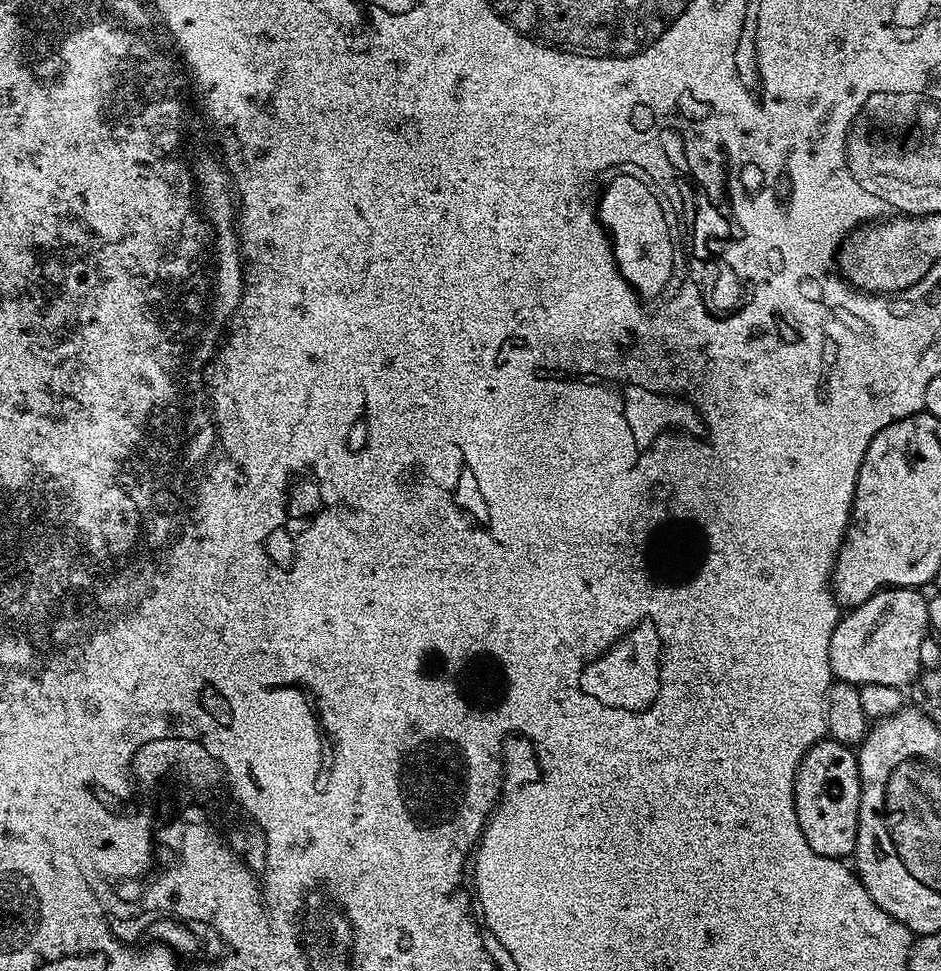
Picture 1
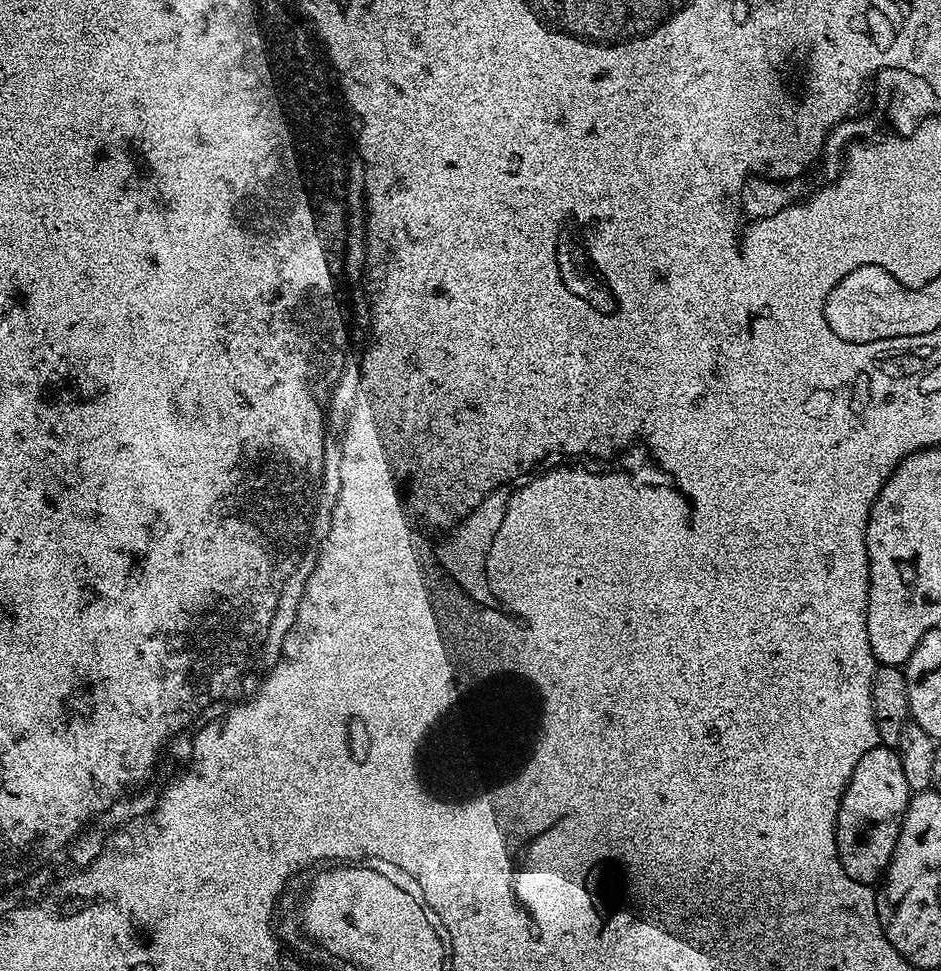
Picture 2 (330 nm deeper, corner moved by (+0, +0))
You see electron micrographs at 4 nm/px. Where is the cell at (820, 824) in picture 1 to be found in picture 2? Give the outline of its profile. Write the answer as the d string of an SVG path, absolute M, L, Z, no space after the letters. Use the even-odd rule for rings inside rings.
M883 746L871 748L854 766L854 774L850 774L850 782L844 788L844 793L838 806L836 815L836 849L838 858L842 862L842 870L850 874L863 884L875 885L876 879L887 873L888 865L892 862L894 846L898 842L900 827L904 821L904 815L908 809L910 789L906 782L906 774L902 774L902 762L899 751Z

